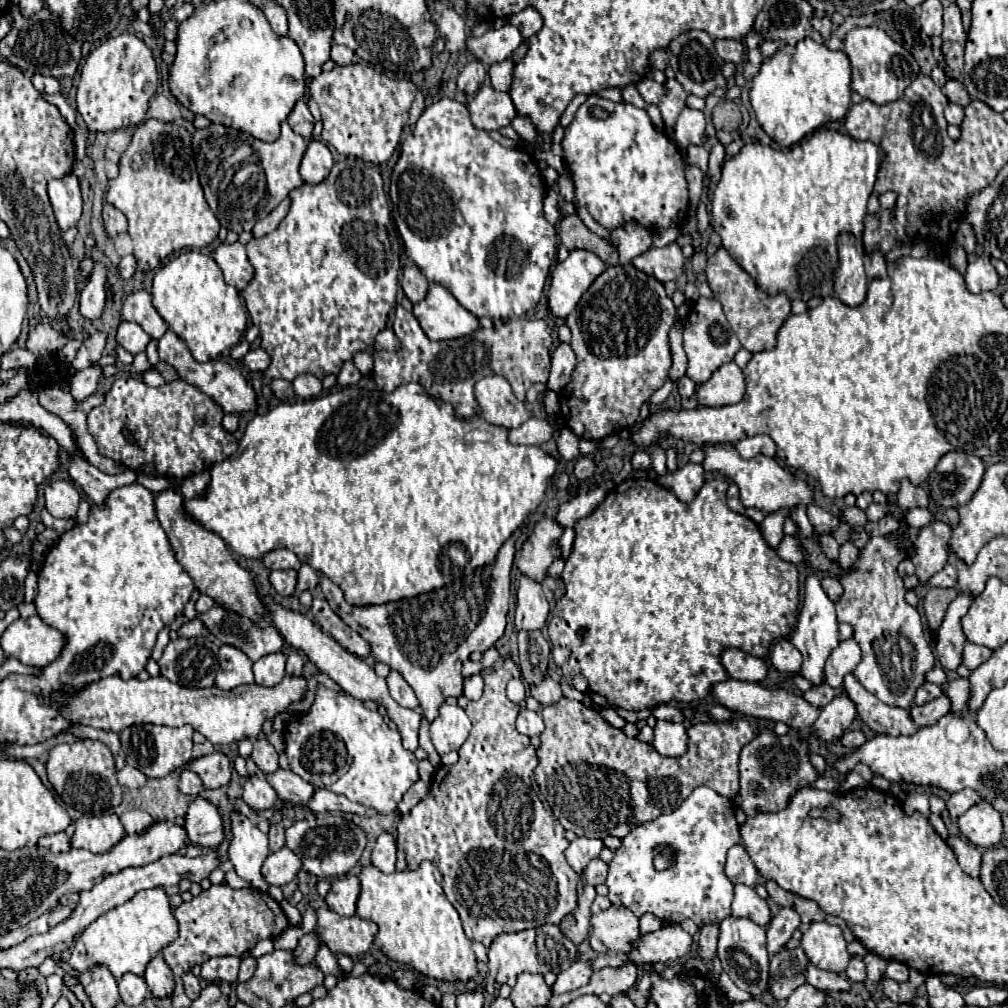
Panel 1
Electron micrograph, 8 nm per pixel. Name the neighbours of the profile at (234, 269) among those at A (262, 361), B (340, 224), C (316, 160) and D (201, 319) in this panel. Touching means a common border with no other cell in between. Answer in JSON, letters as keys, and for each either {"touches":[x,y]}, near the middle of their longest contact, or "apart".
{"A":"apart","B":{"touches":[251,266]},"C":"apart","D":{"touches":[223,274]}}

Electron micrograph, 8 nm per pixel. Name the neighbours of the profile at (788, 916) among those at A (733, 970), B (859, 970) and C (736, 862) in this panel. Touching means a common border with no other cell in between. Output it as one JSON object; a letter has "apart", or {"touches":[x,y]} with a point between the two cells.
{"A":{"touches":[766,943]},"B":"apart","C":"apart"}

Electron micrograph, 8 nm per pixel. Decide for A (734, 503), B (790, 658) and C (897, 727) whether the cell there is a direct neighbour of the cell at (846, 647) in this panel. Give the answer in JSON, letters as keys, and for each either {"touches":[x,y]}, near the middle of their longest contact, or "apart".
{"A":"apart","B":"apart","C":{"touches":[843,679]}}

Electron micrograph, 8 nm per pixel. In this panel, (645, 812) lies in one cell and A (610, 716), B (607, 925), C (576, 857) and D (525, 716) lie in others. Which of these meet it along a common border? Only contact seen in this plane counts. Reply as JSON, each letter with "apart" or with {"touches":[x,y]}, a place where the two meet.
{"A":{"touches":[606,720]},"B":"apart","C":{"touches":[590,837]},"D":{"touches":[543,724]}}

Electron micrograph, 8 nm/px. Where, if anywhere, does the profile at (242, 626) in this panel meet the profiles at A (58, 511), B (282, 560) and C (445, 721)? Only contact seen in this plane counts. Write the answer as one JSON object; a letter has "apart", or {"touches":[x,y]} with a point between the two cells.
{"A":"apart","B":"apart","C":"apart"}

